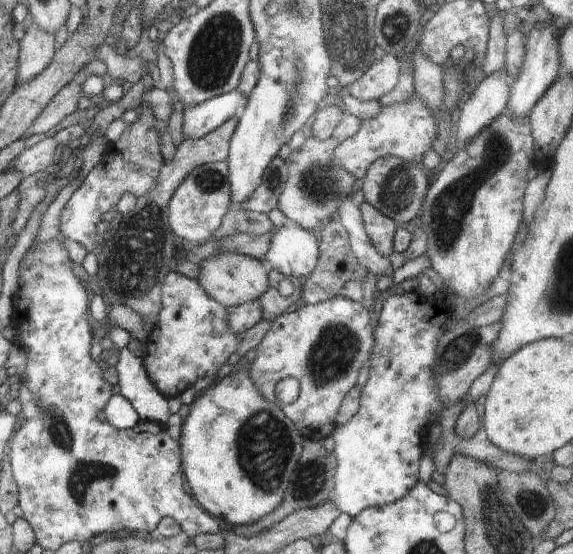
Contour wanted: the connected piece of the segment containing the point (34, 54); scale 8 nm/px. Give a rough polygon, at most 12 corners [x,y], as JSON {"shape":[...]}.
{"shape":[[28,20],[19,47],[17,85],[50,65],[54,36]]}

